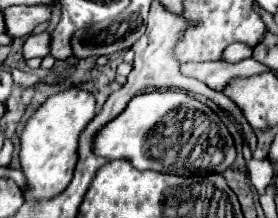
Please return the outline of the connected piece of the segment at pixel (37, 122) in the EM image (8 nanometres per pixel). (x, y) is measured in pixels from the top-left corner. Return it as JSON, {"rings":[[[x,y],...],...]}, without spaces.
{"rings":[[[70,88],[50,96],[36,114],[28,120],[22,132],[20,162],[22,172],[28,180],[24,192],[26,200],[46,200],[58,196],[72,180],[76,162],[78,162],[78,138],[80,132],[96,116],[96,98],[82,88]]]}

